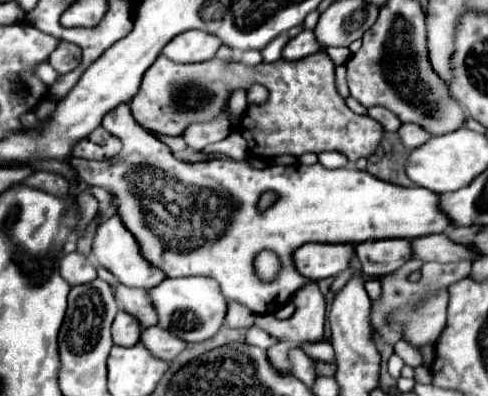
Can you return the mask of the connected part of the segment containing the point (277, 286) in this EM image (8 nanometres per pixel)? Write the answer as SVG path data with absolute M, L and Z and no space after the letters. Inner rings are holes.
M128 104L108 112L102 126L122 140L120 154L108 160L72 158L70 164L80 172L82 180L112 192L116 214L138 242L142 258L162 270L166 278L196 274L214 278L228 300L244 304L248 310L258 312L256 316L276 314L290 302L296 290L312 282L300 276L292 262L292 252L306 242L360 244L382 238L412 240L446 232L450 226L438 208L438 194L420 186L404 188L356 168L328 170L322 164L272 164L264 170L252 168L246 160L238 162L230 158L188 164L178 160L164 142L142 128L132 118ZM152 174L158 174L158 180L152 182ZM146 184L152 184L152 192L144 196L148 212L144 212L140 198L134 194L144 192ZM264 190L276 192L278 200L268 210L258 212L256 202ZM260 250L278 254L282 270L276 282L260 282L254 274L252 262Z

